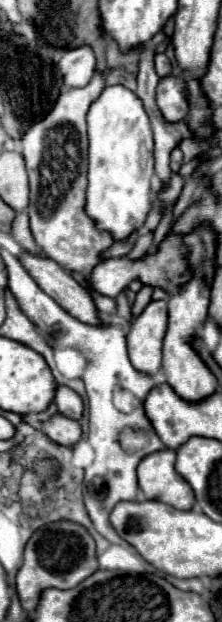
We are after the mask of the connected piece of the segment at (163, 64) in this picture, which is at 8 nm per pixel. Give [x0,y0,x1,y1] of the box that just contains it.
[154,54,172,76]

